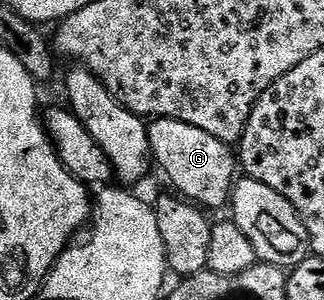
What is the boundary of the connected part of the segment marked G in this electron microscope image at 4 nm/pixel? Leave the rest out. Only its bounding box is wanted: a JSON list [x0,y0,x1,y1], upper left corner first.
[149,117,236,210]

